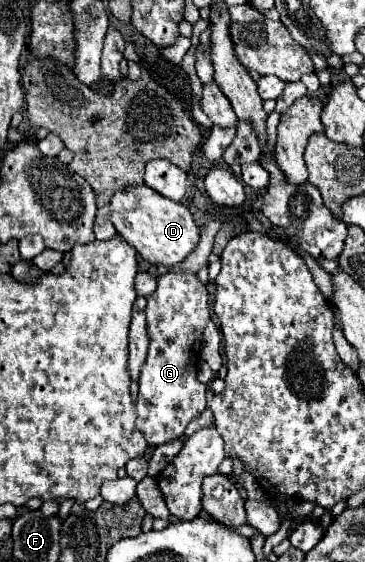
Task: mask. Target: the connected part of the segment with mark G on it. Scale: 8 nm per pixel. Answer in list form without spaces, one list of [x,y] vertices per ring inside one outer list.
[[[166,272],[156,278],[158,286],[156,290],[148,296],[148,306],[146,306],[146,330],[150,338],[148,346],[148,356],[146,362],[142,364],[140,370],[140,380],[138,380],[138,398],[136,398],[136,408],[138,408],[138,418],[142,422],[142,434],[148,440],[150,446],[160,446],[170,440],[176,440],[182,436],[190,420],[194,420],[206,406],[206,386],[196,380],[196,364],[200,347],[202,344],[202,332],[206,324],[210,322],[210,310],[208,310],[208,292],[204,284],[198,280],[198,276],[192,272]]]

